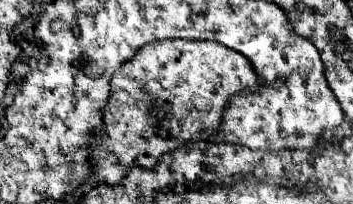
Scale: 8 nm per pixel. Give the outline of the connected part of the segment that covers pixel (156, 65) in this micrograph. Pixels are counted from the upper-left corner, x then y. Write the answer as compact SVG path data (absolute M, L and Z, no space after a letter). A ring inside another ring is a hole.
M159 40L143 46L129 62L125 62L125 66L115 72L111 80L111 98L103 110L105 144L99 144L89 158L93 162L95 182L113 186L121 182L133 166L153 170L163 154L183 144L203 140L205 130L209 130L209 136L215 136L229 102L241 92L255 92L259 86L261 82L253 64L243 54L225 48L223 44L205 40ZM159 132L167 132L167 138L163 138Z

